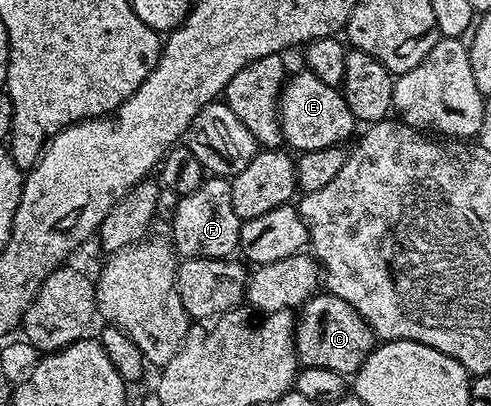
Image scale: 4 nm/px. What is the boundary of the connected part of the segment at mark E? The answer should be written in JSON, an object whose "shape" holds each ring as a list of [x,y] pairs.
{"shape":[[[306,68],[301,69],[301,74],[293,78],[291,75],[285,81],[284,90],[280,93],[280,127],[284,142],[293,151],[321,150],[347,143],[347,138],[353,137],[352,129],[357,129],[357,126],[356,117],[350,112],[343,93],[337,87],[322,84],[322,80],[318,80],[318,76]]]}

